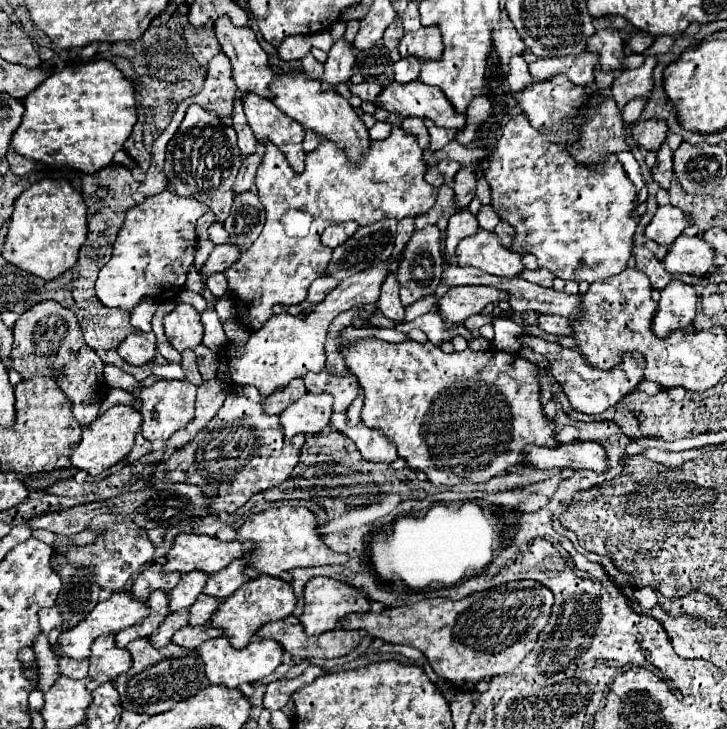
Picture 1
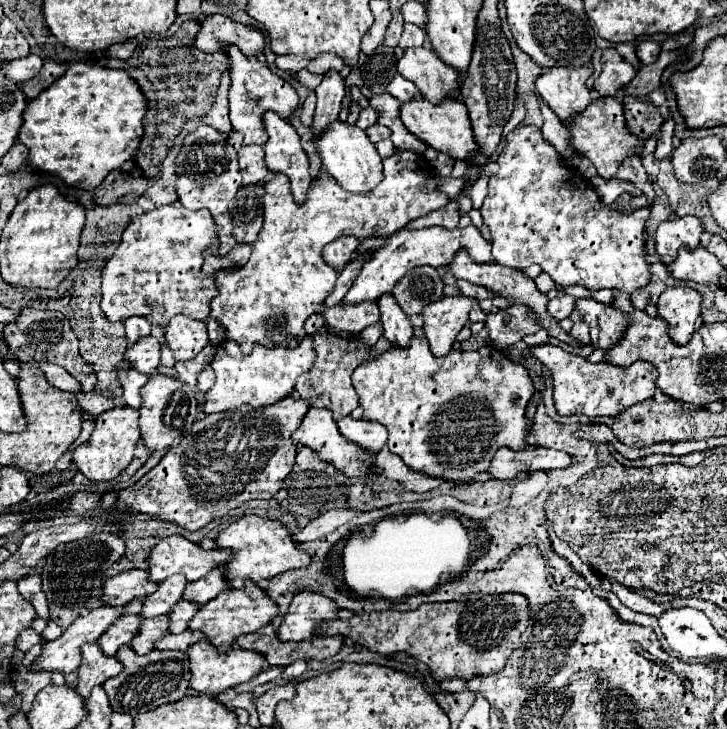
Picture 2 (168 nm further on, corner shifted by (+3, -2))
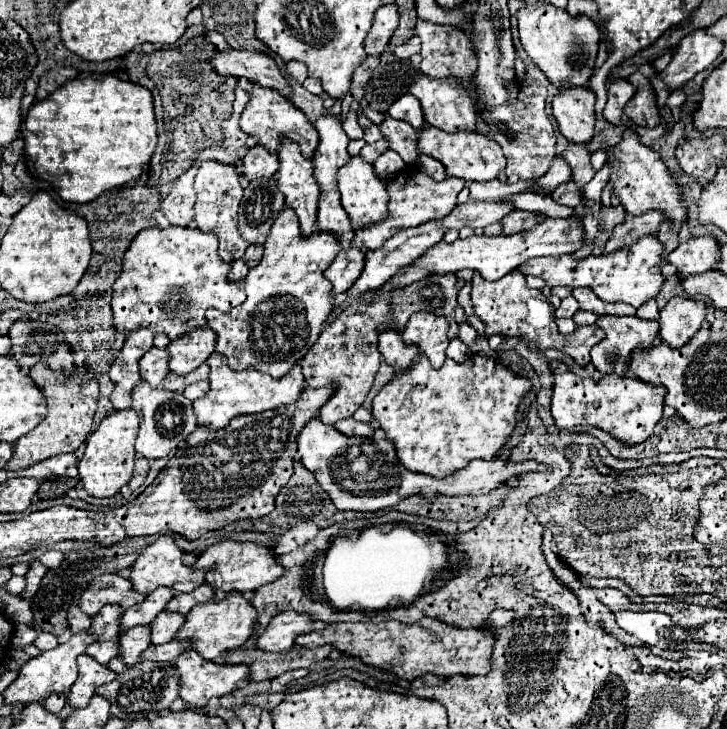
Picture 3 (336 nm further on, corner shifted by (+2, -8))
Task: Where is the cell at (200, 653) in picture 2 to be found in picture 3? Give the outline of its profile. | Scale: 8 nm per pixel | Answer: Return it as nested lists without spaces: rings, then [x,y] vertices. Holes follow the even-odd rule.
[[[197,650],[183,652],[177,658],[175,668],[181,676],[179,696],[195,708],[205,706],[215,696],[229,694],[237,688],[239,680],[249,678],[247,664],[215,664],[203,660]]]

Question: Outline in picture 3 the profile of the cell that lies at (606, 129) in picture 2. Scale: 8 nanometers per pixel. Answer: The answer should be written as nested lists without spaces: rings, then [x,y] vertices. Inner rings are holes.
[[[627,128],[621,136],[621,140],[615,146],[605,144],[605,154],[607,154],[607,164],[611,168],[611,178],[609,184],[613,184],[613,196],[619,198],[621,206],[629,214],[641,214],[647,210],[661,210],[665,212],[677,230],[681,228],[681,222],[687,220],[687,210],[685,202],[681,198],[681,192],[675,184],[675,180],[669,176],[665,164],[661,162],[659,154],[645,144],[639,142],[639,134],[631,128]]]

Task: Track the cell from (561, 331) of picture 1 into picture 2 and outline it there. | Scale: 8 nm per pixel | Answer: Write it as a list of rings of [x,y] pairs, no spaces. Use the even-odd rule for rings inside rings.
[[[572,312],[572,322],[574,322],[574,328],[572,328],[572,336],[582,340],[584,346],[590,346],[590,338],[588,338],[588,324],[584,324],[584,318],[578,314],[578,312]]]

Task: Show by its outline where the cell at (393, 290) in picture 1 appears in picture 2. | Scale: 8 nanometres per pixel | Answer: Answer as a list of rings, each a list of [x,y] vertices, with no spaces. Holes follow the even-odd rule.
[[[384,294],[378,300],[380,306],[380,320],[384,326],[384,338],[398,348],[408,348],[412,340],[412,322],[402,312],[402,308],[396,304],[396,300],[390,294]]]

